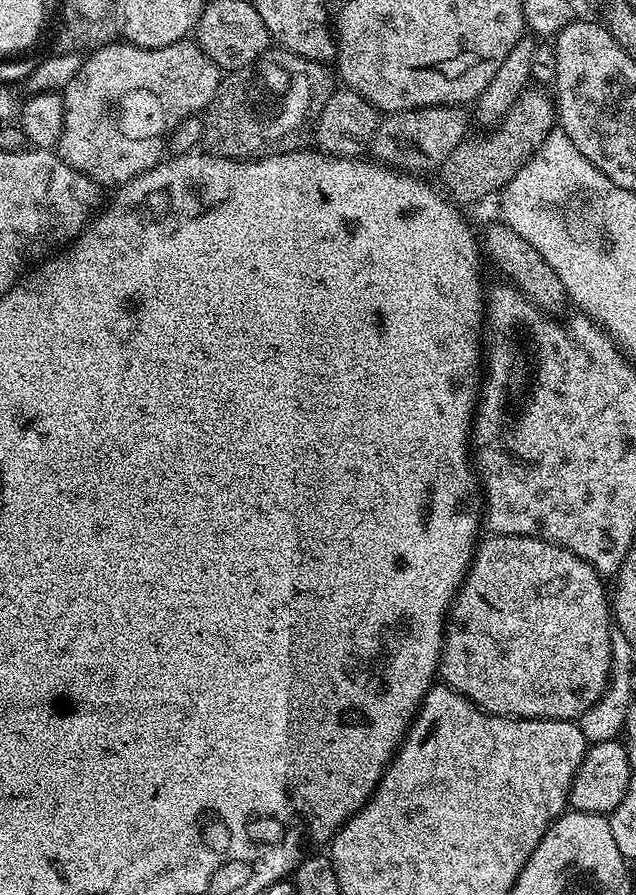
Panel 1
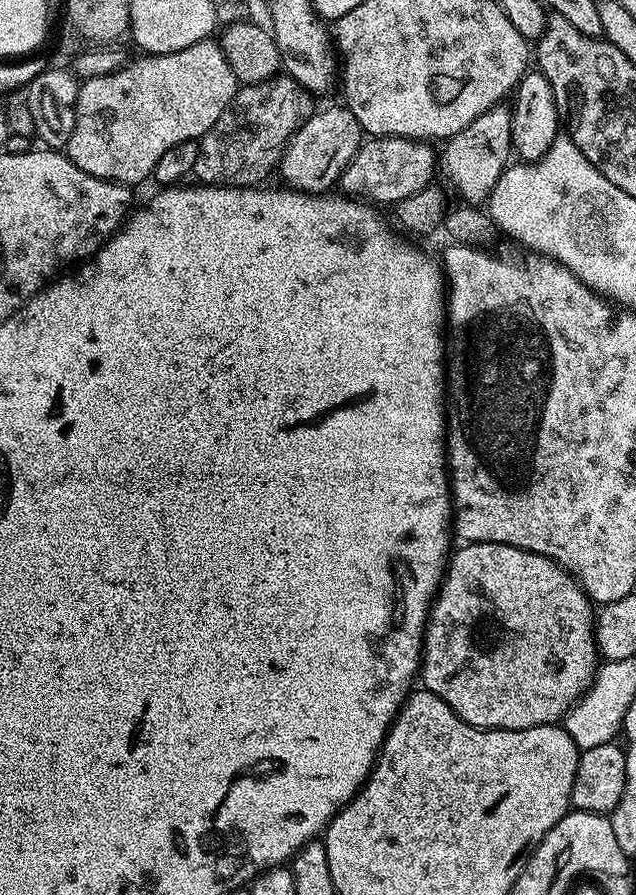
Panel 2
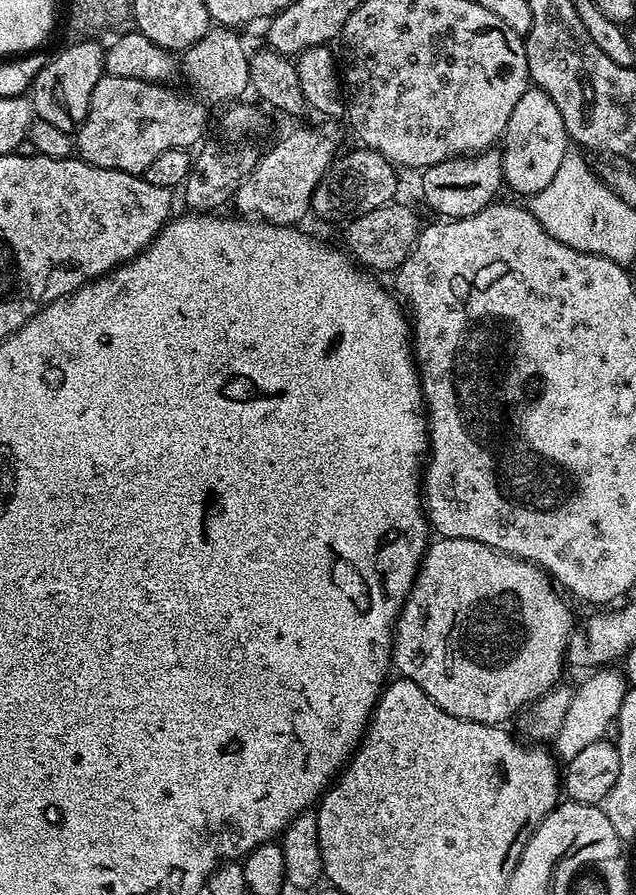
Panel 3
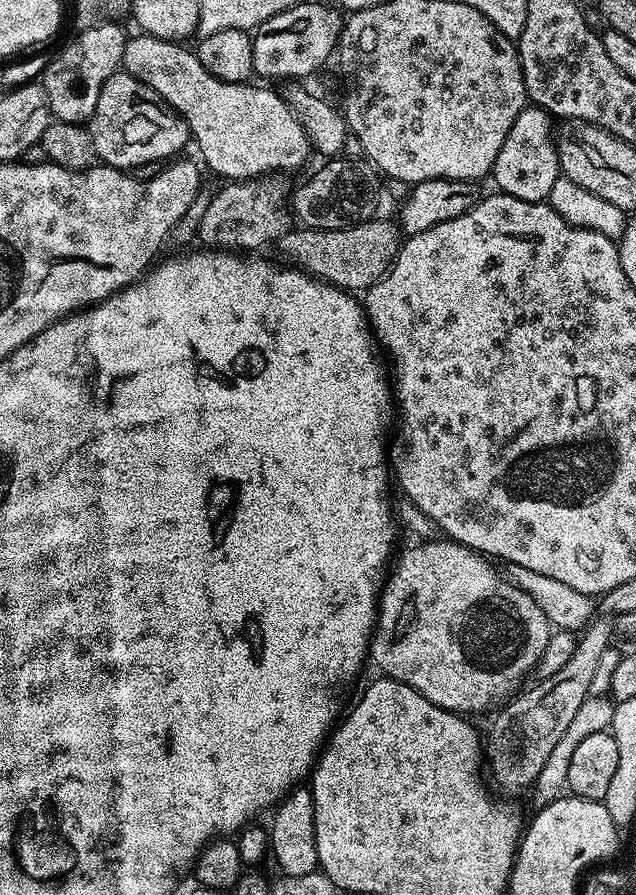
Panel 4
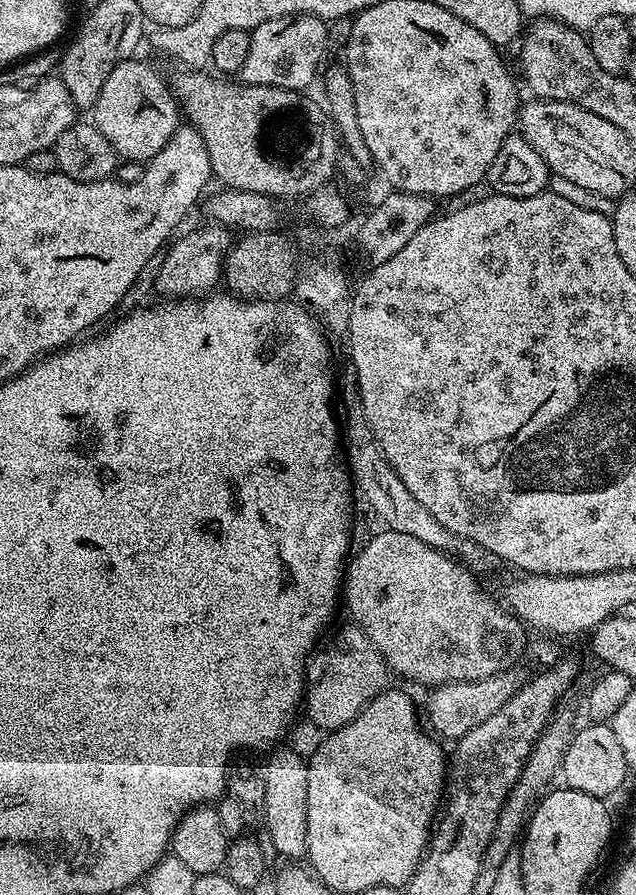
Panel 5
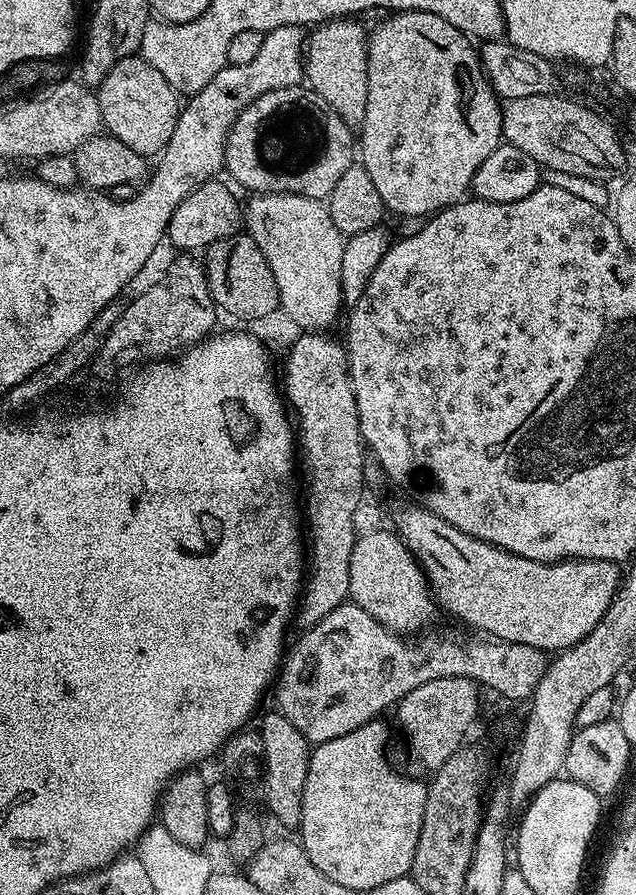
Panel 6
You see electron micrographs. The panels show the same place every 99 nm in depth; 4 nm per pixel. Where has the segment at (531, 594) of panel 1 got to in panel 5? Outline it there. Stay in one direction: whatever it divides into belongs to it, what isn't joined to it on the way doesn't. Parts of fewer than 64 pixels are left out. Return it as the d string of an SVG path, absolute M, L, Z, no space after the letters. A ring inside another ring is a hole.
M380 530L377 536L372 536L360 548L360 553L353 555L347 563L346 573L342 581L342 604L348 607L348 612L353 616L351 618L361 631L364 632L366 638L380 652L381 658L388 665L389 669L395 675L400 675L404 680L413 680L416 684L428 684L427 686L439 686L441 684L453 684L454 682L478 682L484 678L497 676L499 672L505 672L508 668L519 665L521 663L520 655L525 654L526 644L524 648L524 632L526 633L526 625L521 620L512 615L507 607L496 605L496 600L488 592L480 589L480 584L475 575L464 566L457 562L452 556L445 554L436 548L431 548L425 542L418 541L405 534L398 534L392 531Z

